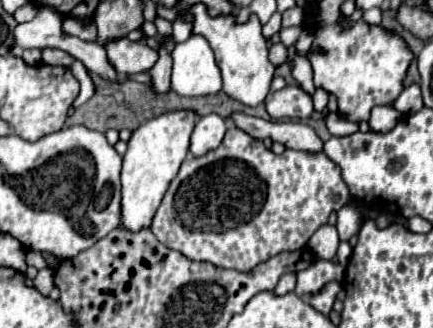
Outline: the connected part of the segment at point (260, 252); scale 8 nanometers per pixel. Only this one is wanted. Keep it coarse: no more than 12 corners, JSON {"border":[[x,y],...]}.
{"border":[[230,127],[184,159],[150,223],[250,271],[352,195],[324,153]]}

